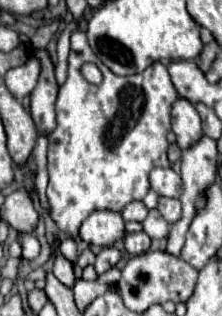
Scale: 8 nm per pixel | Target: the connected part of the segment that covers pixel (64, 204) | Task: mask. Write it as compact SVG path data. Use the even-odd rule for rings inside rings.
M74 31L72 37L70 37L70 57L68 57L68 79L66 83L60 87L58 91L58 101L56 101L56 129L50 131L48 135L48 175L50 175L50 181L48 181L48 187L46 187L46 197L48 197L48 209L50 209L50 217L52 221L58 225L60 231L64 231L66 235L70 235L72 239L78 241L78 227L82 225L82 219L86 219L86 215L98 211L98 209L104 209L104 211L116 211L120 213L128 203L132 201L142 201L150 189L150 183L148 183L148 173L154 169L154 167L170 167L170 161L168 161L168 141L166 141L166 135L170 131L170 107L172 103L178 99L178 93L170 81L170 75L168 75L168 69L162 65L162 63L154 63L150 65L148 69L144 69L142 73L136 73L136 75L126 75L126 77L120 77L120 75L114 75L90 49L88 41L86 41L86 35L84 31ZM84 63L94 63L104 79L100 85L92 85L88 83L82 73L80 73L80 67Z

